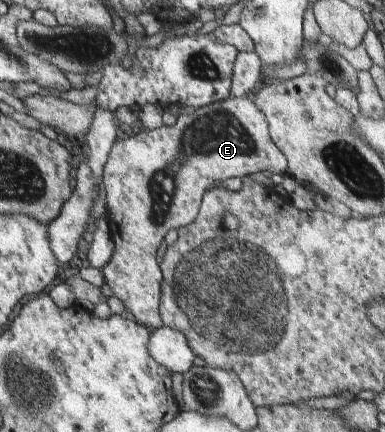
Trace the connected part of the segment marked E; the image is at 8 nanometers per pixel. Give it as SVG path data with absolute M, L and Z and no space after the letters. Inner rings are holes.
M252 96L228 97L177 119L174 126L162 125L153 130L138 129L124 140L114 143L103 180L107 191L108 219L115 242L115 251L110 262L103 268L105 284L120 299L136 321L148 326L150 331L164 325L161 316L161 292L164 282L163 270L156 260L158 246L162 246L170 230L192 224L200 214L205 192L215 184L234 177L246 177L254 172L286 174L288 160L282 150L270 138L266 114L256 106Z

